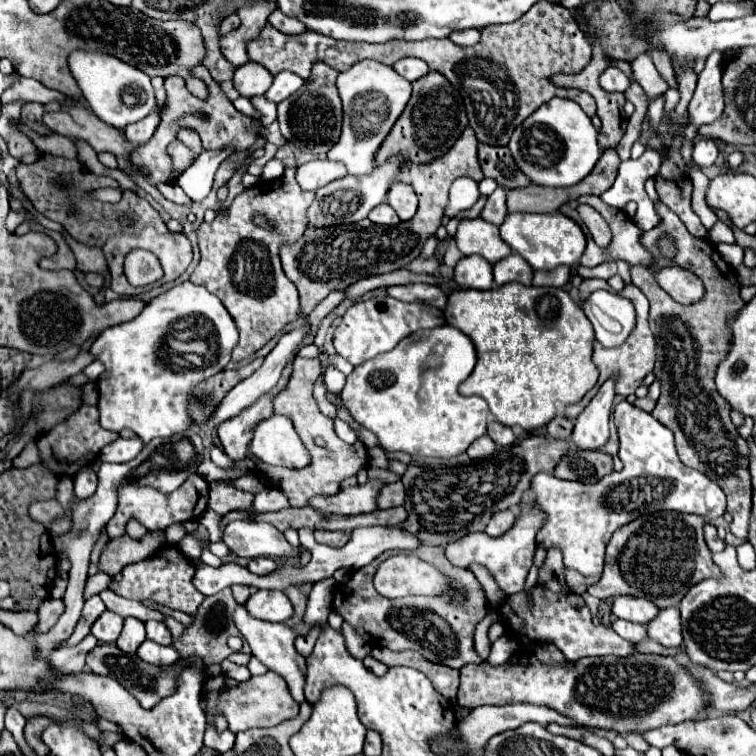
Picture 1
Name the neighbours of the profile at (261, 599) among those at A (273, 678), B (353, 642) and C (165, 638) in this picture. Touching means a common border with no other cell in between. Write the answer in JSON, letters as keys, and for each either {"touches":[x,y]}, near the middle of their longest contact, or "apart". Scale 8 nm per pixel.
{"A":"apart","B":"apart","C":"apart"}

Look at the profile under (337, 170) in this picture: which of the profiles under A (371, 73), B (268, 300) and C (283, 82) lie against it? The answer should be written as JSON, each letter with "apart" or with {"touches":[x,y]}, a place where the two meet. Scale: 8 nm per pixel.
{"A":{"touches":[341,162]},"B":{"touches":[299,184]},"C":"apart"}

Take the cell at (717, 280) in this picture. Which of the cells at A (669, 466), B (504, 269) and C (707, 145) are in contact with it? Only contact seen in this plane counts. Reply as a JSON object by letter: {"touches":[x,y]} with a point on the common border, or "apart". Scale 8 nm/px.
{"A":{"touches":[686,464]},"B":"apart","C":"apart"}

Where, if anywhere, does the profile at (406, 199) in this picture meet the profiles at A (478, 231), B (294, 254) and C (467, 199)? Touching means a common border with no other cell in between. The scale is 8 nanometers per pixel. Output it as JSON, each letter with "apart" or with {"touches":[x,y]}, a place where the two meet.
{"A":"apart","B":{"touches":[417,198]},"C":"apart"}

